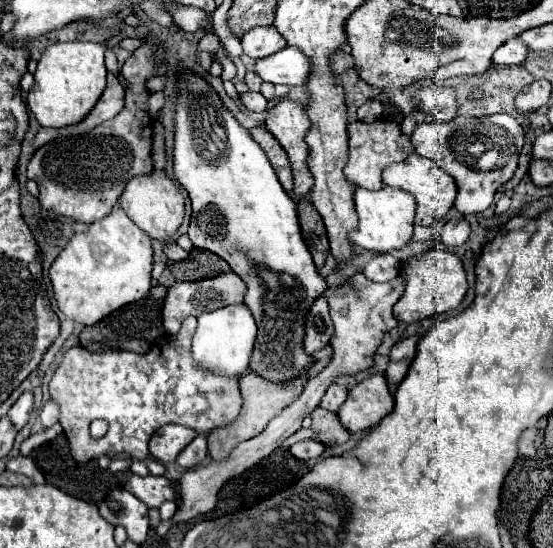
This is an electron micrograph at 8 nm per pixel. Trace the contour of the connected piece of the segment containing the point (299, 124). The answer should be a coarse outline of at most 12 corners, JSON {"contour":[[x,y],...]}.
{"contour":[[284,98],[264,126],[288,154],[294,196],[312,190],[306,108]]}

